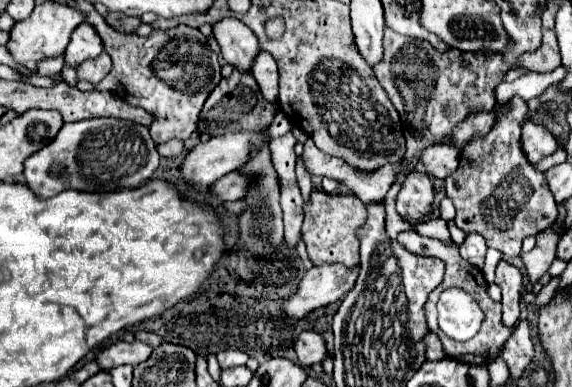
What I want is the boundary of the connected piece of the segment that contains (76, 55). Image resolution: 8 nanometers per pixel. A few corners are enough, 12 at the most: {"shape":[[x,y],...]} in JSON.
{"shape":[[82,23],[72,33],[64,65],[96,59],[104,45],[94,27]]}

